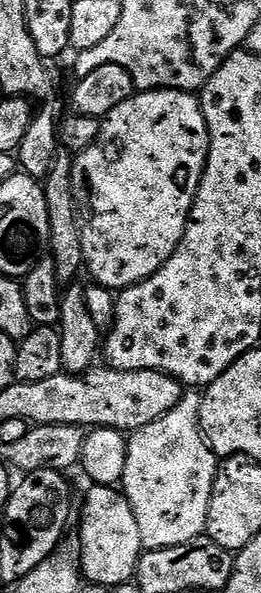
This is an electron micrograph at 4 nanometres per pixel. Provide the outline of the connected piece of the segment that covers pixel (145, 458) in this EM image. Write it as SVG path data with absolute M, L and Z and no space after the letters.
M189 391L167 415L147 423L128 438L127 467L120 488L135 511L145 549L166 549L191 543L205 533L213 480L219 458L201 431L201 393Z

